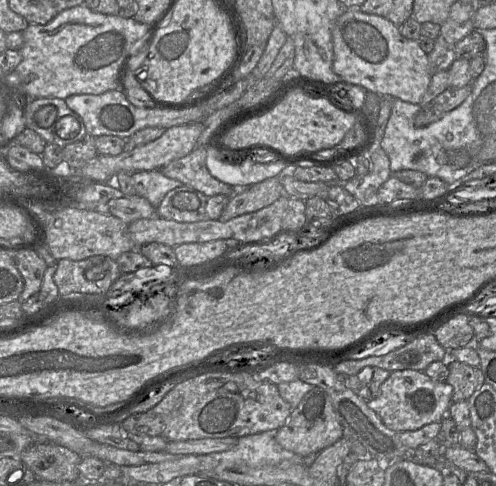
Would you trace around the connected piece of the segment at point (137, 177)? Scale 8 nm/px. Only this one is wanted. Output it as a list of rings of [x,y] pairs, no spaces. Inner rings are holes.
[[[160,170],[138,171],[133,174],[136,195],[146,198],[157,209],[165,195],[184,185],[182,182],[166,177]]]

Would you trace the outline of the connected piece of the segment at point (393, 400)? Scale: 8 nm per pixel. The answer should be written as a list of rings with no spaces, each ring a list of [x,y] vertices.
[[[398,370],[390,373],[382,383],[379,394],[367,400],[367,405],[389,429],[395,432],[414,431],[427,424],[441,422],[448,416],[452,393],[450,384],[430,378],[424,371]]]

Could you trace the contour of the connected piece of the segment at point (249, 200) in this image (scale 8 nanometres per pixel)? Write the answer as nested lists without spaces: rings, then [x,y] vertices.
[[[278,177],[252,185],[248,190],[229,197],[229,202],[218,220],[228,221],[240,215],[265,208],[284,194]]]

